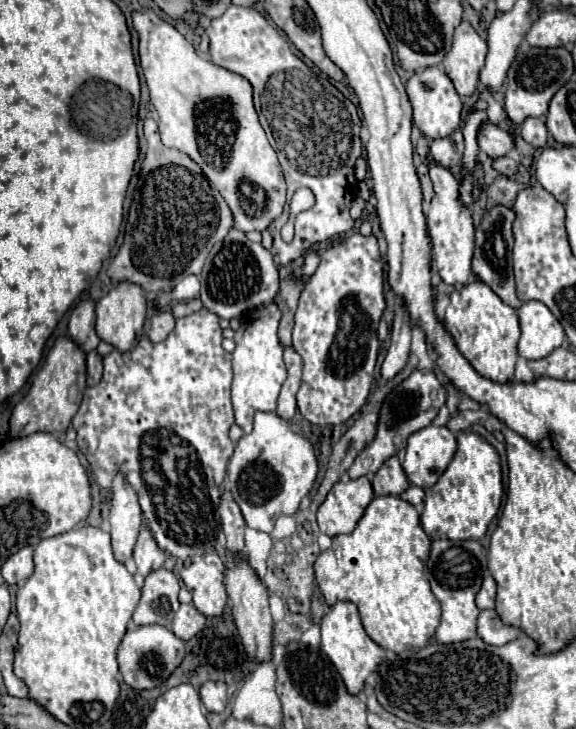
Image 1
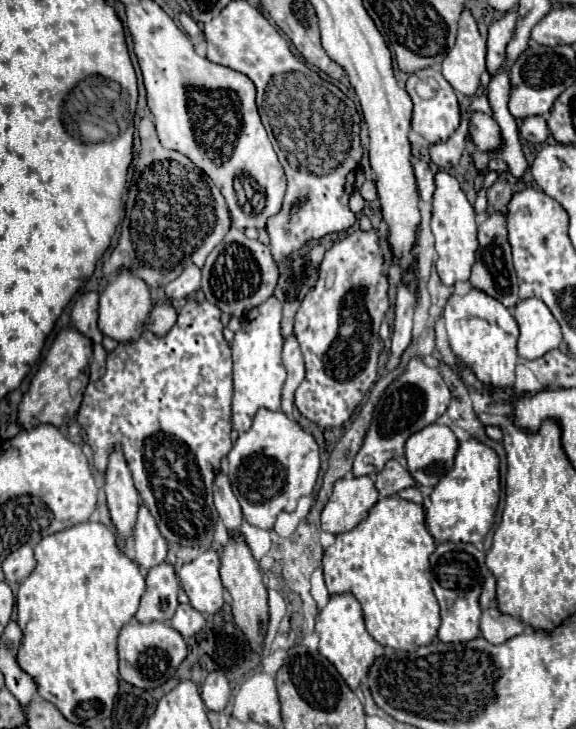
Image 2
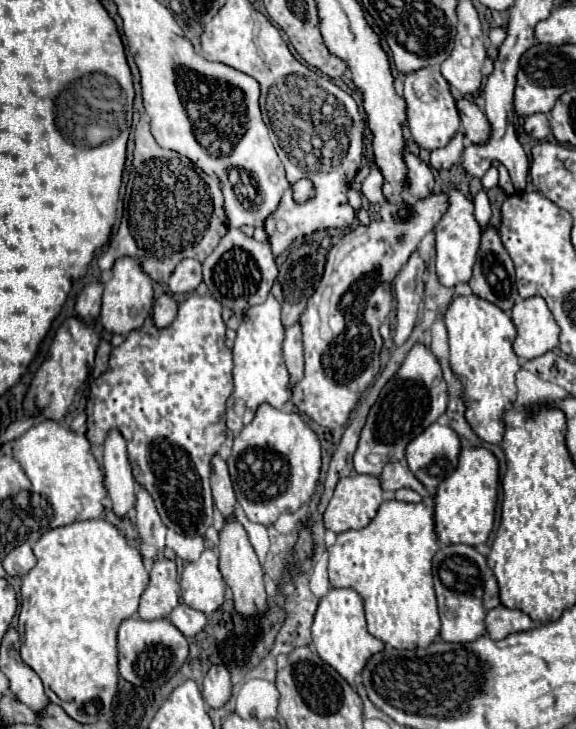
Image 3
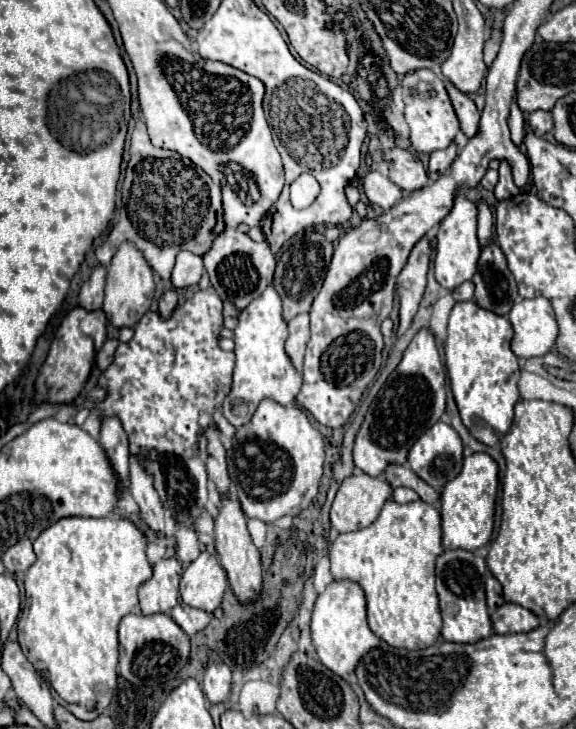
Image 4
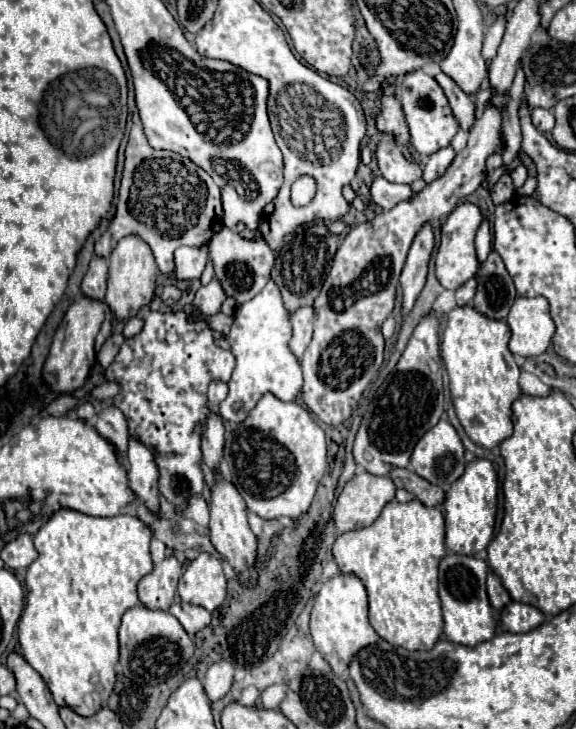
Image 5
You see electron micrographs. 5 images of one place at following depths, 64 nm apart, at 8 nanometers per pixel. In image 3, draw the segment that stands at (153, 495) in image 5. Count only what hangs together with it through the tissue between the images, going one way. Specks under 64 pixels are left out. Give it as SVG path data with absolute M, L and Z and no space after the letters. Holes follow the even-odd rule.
M138 486L136 492L136 526L140 532L140 552L148 560L158 550L164 548L164 536L166 526L162 524L162 518L154 506L154 500L150 498L150 492L142 486Z

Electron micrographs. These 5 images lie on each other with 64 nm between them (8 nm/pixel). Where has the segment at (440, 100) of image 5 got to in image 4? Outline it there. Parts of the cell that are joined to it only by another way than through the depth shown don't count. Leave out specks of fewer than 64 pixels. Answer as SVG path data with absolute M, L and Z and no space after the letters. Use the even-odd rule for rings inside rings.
M416 70L404 75L404 104L406 104L406 122L410 126L410 142L420 154L430 154L434 150L446 148L452 144L454 136L460 130L452 102L444 90L444 82L434 76L430 70Z

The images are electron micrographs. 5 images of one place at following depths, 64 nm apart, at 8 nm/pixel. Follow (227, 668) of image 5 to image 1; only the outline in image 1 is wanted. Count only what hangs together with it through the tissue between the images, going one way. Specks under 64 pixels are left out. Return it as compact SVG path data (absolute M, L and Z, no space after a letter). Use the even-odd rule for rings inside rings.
M208 680L208 682L202 684L202 688L200 688L200 698L202 698L204 706L208 708L208 712L224 712L226 702L228 702L226 684L224 684L224 682Z

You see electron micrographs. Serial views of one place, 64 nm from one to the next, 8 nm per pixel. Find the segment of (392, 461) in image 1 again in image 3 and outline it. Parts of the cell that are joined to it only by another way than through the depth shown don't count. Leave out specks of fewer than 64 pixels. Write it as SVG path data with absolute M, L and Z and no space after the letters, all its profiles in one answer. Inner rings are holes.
M400 462L386 464L380 476L380 482L382 482L382 490L388 490L388 492L394 492L398 488L412 488L422 498L432 498L432 494L422 486L422 482L418 482L418 478L414 478L414 474Z

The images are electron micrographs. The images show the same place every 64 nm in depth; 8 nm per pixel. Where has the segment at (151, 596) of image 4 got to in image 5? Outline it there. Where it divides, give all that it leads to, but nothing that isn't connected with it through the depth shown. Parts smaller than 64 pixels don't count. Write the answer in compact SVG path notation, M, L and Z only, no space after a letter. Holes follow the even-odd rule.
M170 556L154 564L154 570L138 582L138 596L146 608L168 610L182 574L180 562Z

